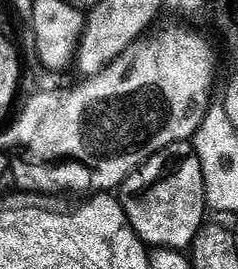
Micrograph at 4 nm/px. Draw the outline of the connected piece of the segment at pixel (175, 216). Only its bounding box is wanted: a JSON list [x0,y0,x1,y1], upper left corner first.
[118,155,201,251]

